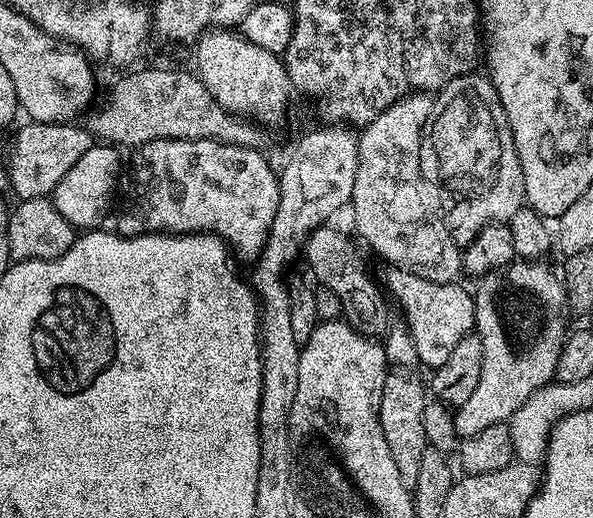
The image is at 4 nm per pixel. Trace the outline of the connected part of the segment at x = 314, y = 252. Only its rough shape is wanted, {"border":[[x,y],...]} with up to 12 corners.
{"border":[[332,225],[302,248],[319,286],[342,301],[343,318],[369,337],[390,322],[381,286]]}

